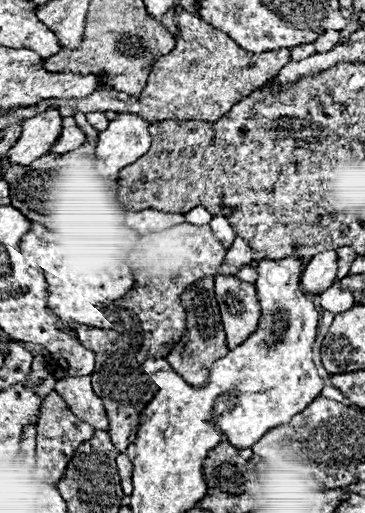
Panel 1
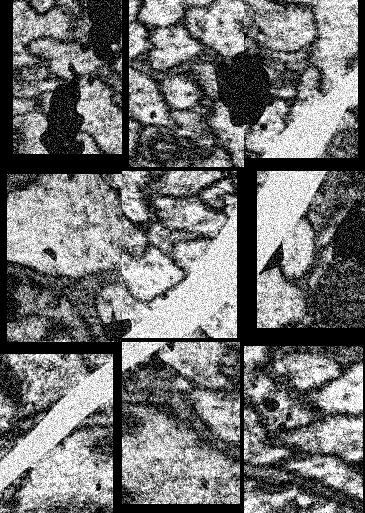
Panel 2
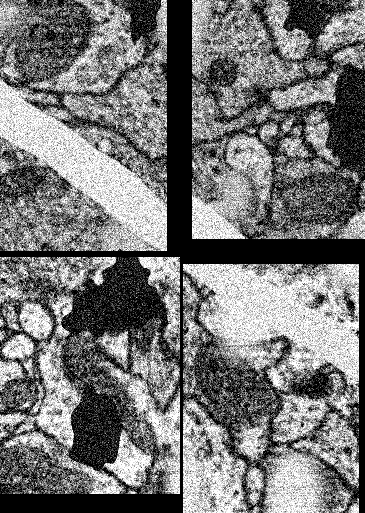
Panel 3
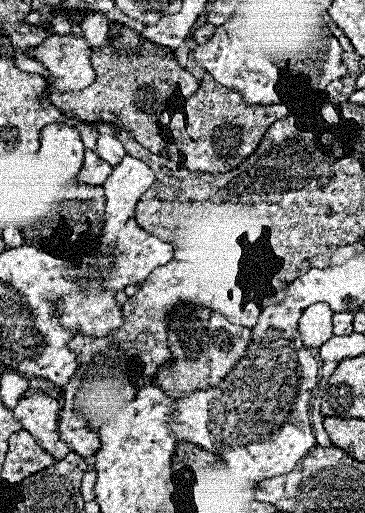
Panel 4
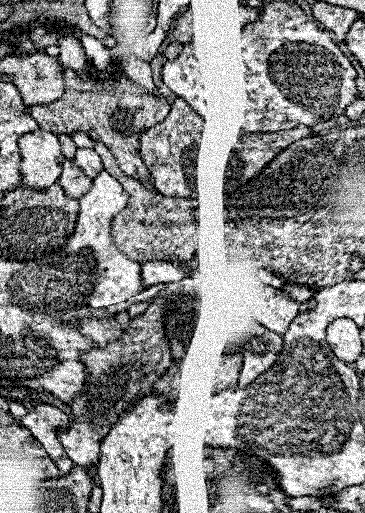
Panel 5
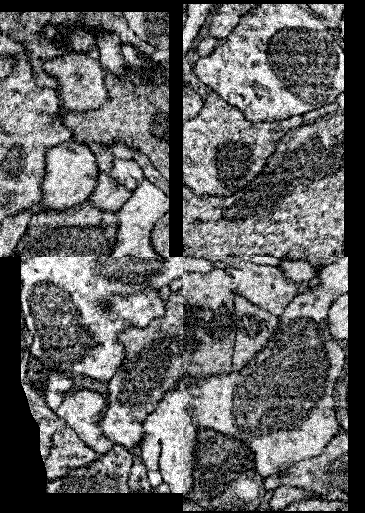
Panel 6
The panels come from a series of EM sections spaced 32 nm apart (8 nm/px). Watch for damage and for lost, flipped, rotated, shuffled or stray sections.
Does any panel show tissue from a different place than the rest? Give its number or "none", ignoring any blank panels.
2

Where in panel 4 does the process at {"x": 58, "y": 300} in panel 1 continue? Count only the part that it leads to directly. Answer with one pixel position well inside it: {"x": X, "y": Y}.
{"x": 92, "y": 315}

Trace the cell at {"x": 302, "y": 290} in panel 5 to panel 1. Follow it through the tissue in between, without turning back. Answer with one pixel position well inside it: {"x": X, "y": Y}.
{"x": 241, "y": 256}

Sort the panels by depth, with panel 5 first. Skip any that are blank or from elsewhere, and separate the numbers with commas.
5, 6, 4, 3, 1

